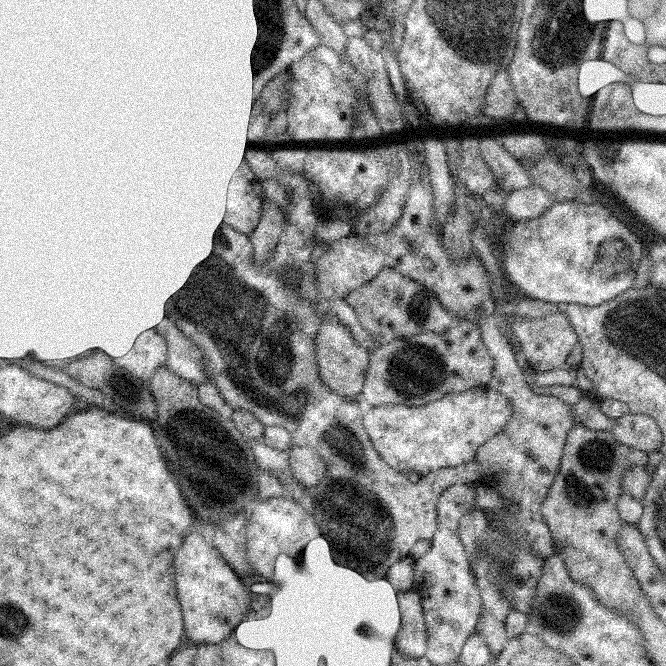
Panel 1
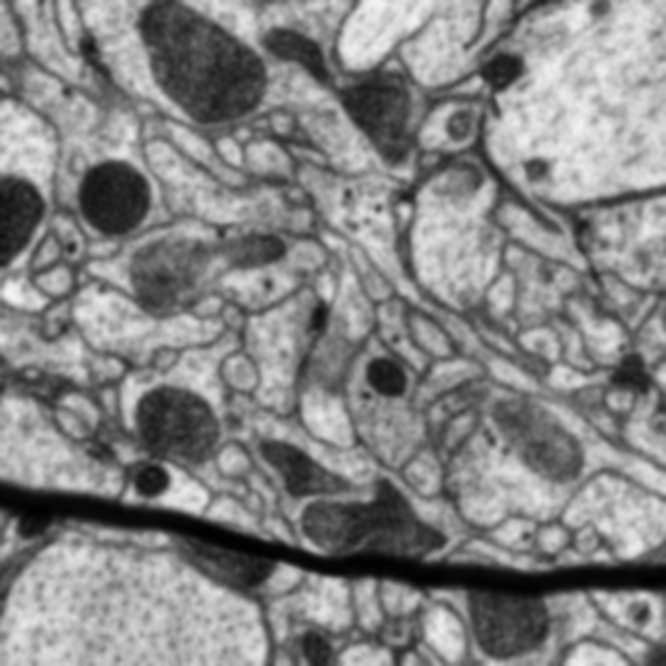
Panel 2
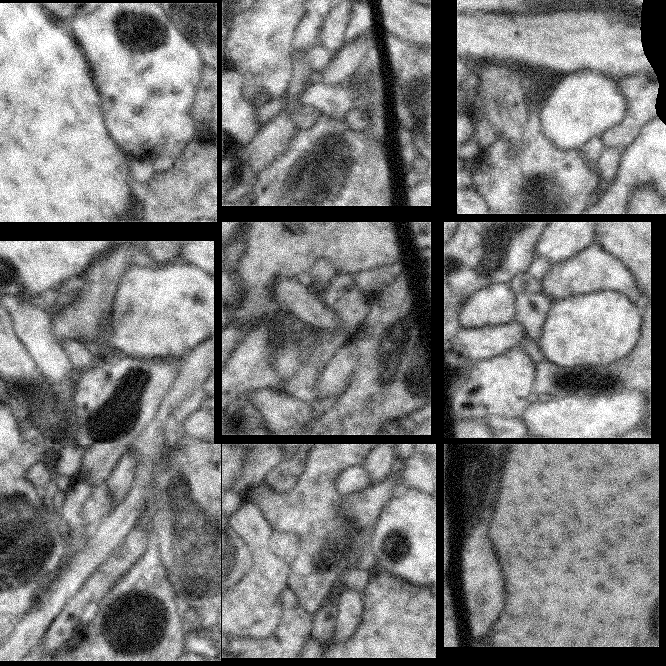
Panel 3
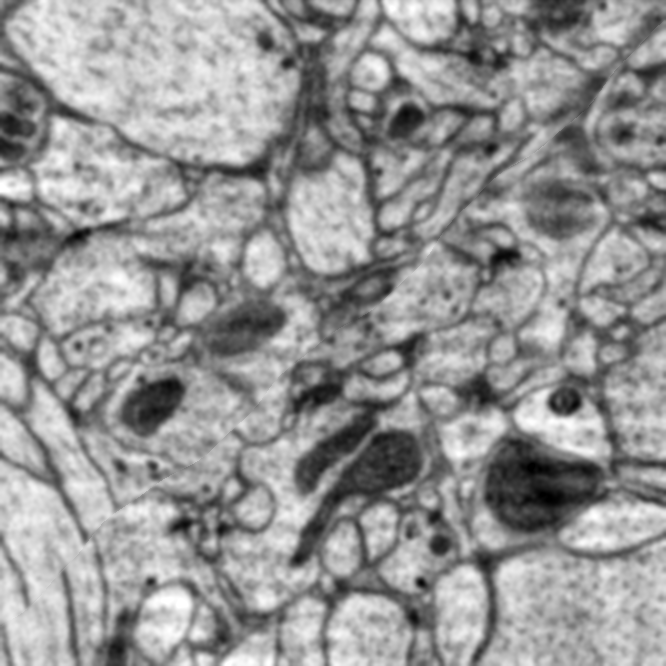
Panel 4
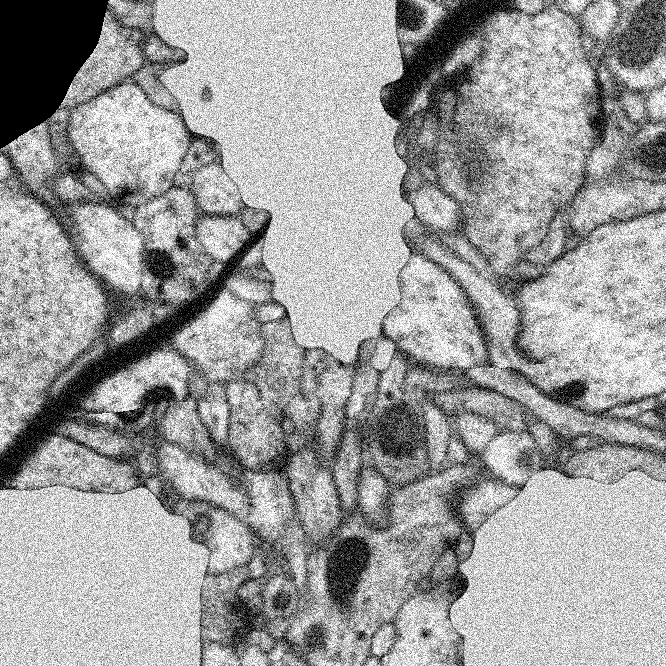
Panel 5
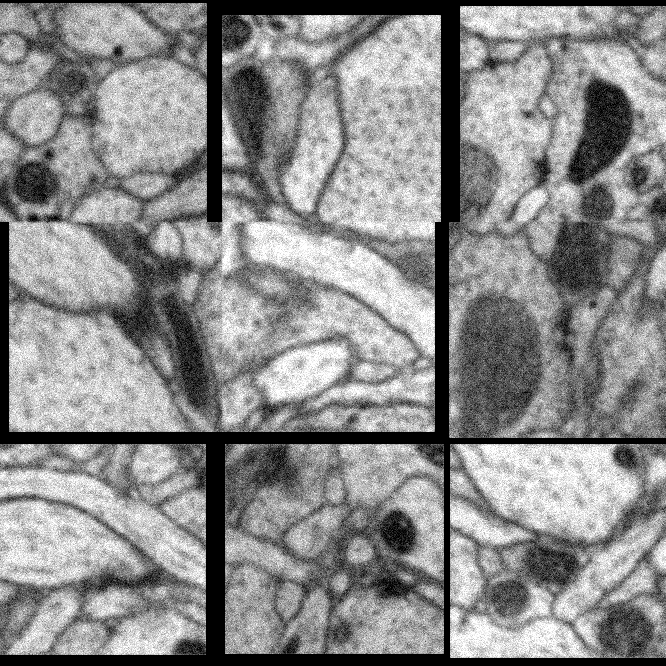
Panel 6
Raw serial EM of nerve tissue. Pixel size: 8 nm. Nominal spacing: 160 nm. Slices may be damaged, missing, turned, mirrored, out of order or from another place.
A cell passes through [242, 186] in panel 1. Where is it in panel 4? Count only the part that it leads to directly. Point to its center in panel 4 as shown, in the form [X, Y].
[254, 509]

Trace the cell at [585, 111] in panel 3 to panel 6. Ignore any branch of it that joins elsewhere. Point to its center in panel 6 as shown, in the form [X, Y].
[290, 377]

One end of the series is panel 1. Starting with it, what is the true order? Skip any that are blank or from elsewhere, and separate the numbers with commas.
1, 2, 3, 4, 5, 6

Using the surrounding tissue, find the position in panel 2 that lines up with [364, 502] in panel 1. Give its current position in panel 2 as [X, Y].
[203, 419]

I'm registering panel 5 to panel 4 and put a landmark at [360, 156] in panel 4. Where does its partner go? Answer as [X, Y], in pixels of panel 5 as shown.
[461, 384]

